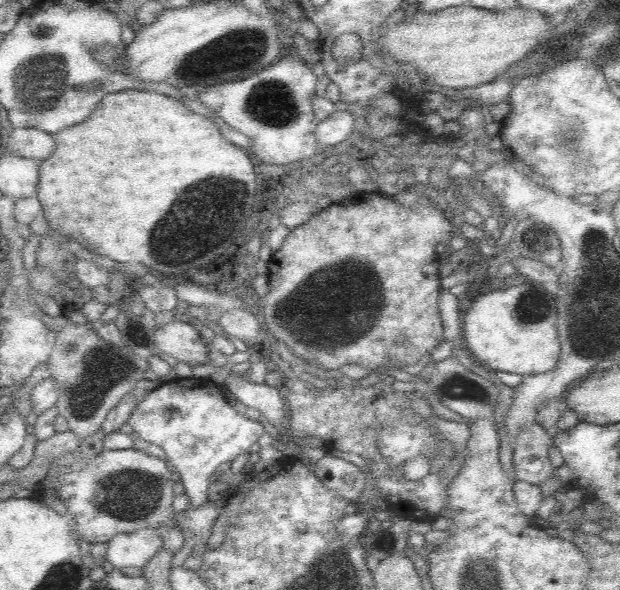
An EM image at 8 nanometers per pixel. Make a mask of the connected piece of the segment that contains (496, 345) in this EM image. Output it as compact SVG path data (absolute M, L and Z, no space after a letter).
M513 283L503 291L490 291L476 294L470 309L462 316L461 335L465 339L468 349L471 351L474 364L479 364L490 371L500 371L531 376L536 373L546 373L556 367L561 341L557 334L556 297L552 293L534 287L530 283Z

